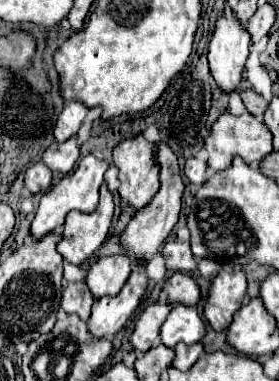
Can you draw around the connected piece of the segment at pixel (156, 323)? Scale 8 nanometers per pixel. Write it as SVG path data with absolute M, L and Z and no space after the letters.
M153 303L139 315L135 329L129 337L129 343L137 353L145 353L147 349L151 349L153 345L159 343L159 329L161 329L163 321L167 319L169 311L171 311L171 305Z

